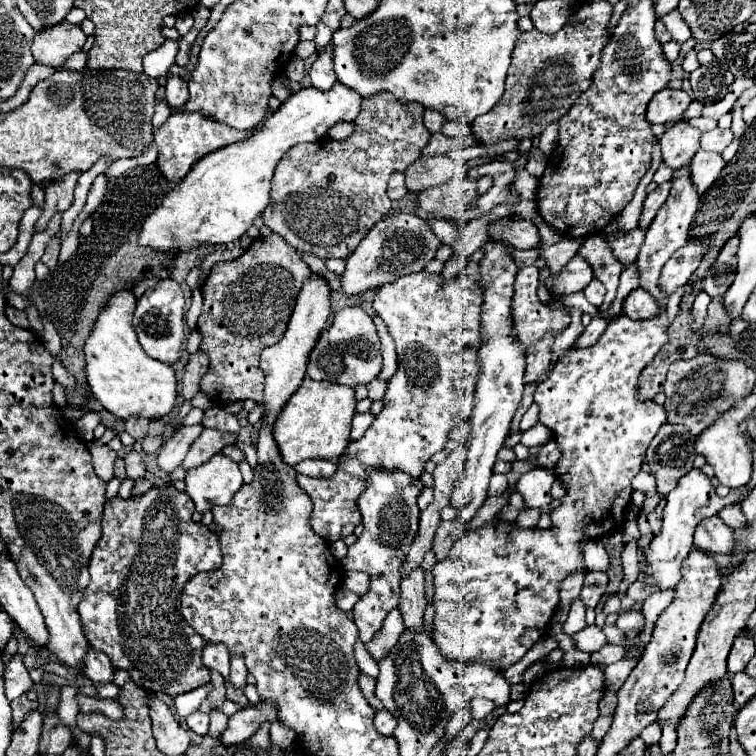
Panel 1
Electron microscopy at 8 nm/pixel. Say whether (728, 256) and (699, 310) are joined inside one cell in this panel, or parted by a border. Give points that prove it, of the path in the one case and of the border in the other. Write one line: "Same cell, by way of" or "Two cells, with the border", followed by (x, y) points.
Two cells, with the border (702, 290), (707, 292), (707, 294), (709, 294), (709, 296), (711, 296), (712, 299)

